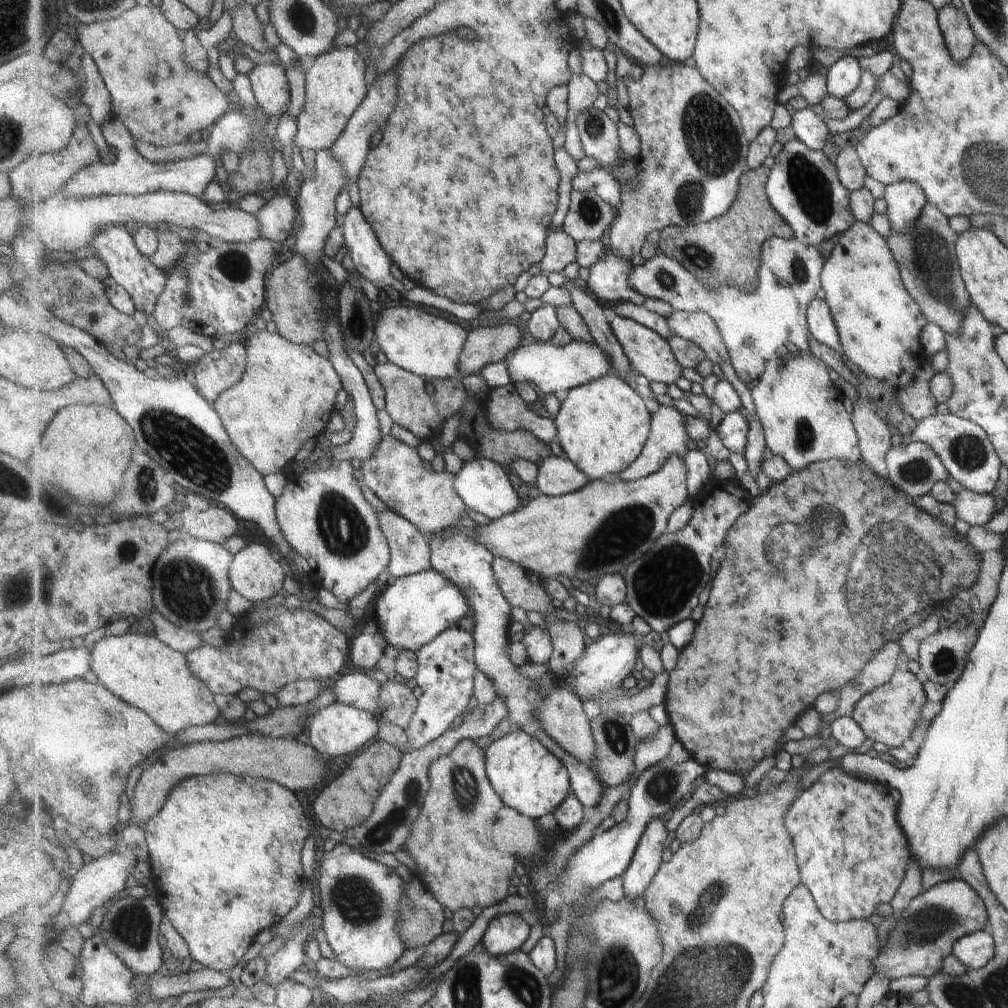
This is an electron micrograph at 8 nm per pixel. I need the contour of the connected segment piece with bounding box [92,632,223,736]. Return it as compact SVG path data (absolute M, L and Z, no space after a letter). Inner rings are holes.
M128 632L122 635L105 636L97 641L92 650L92 672L99 683L105 685L112 693L152 716L152 719L165 732L177 736L192 726L208 725L223 714L215 704L215 693L209 685L192 671L186 655L173 650L159 638L145 634Z

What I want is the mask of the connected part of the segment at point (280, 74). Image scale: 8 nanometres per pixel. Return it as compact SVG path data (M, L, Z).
M280 63L257 65L256 70L250 74L250 79L258 106L265 118L278 118L289 110L289 80Z

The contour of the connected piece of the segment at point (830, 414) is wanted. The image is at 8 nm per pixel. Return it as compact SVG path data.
M790 351L790 357L784 355L769 361L764 375L751 387L756 414L764 426L766 443L773 455L782 456L793 468L800 471L810 464L827 459L841 459L848 463L860 459L859 440L849 420L849 414L841 408L844 401L827 378L825 366L819 357L809 353Z

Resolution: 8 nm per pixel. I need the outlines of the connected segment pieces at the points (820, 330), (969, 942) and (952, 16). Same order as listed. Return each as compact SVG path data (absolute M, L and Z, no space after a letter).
M815 297L815 300L809 304L808 323L813 337L827 348L841 354L842 350L839 337L836 335L836 327L833 324L828 304L825 304L824 299Z
M977 931L961 937L952 944L953 955L967 969L979 970L991 960L994 953L992 936L987 931Z
M949 4L936 12L936 19L949 56L956 63L961 63L971 54L976 41L965 13Z

